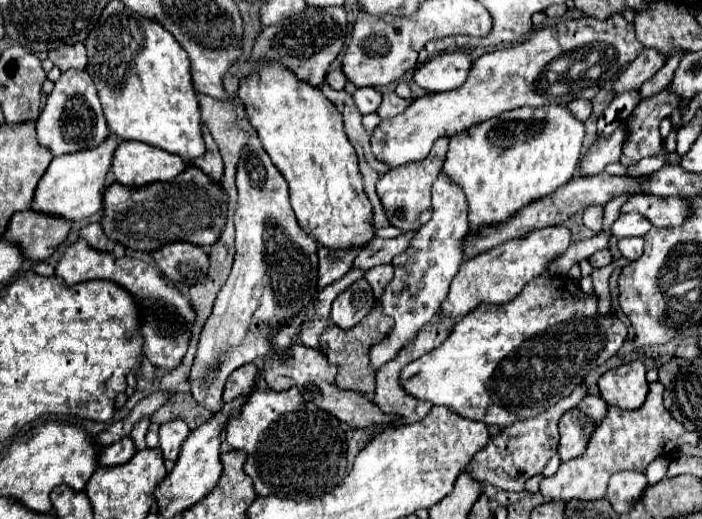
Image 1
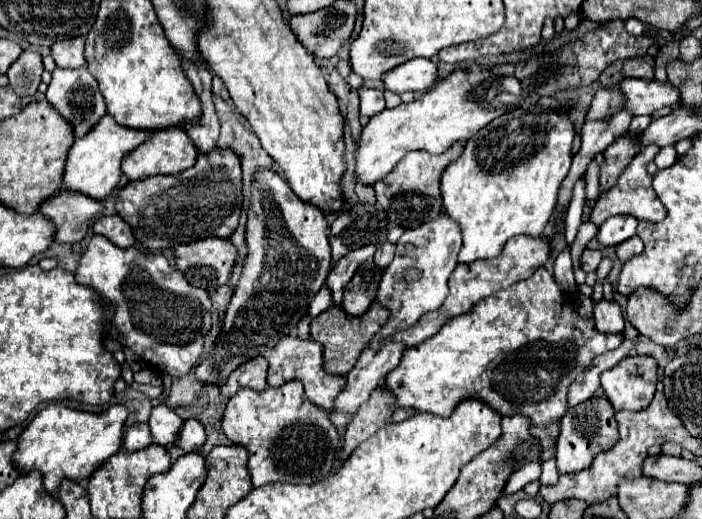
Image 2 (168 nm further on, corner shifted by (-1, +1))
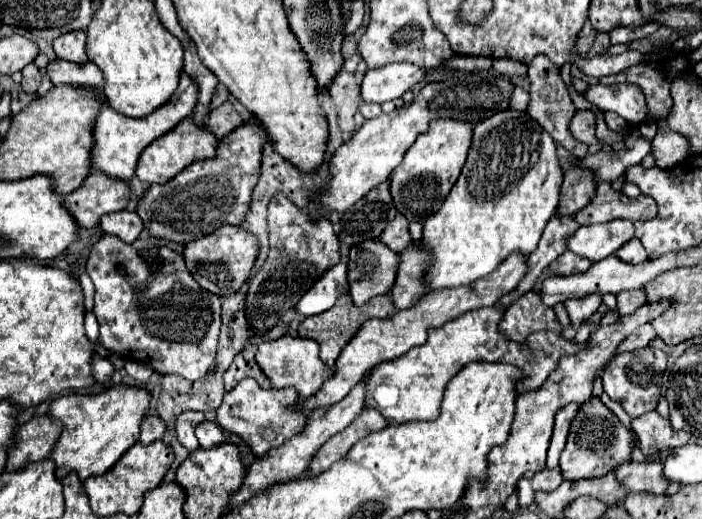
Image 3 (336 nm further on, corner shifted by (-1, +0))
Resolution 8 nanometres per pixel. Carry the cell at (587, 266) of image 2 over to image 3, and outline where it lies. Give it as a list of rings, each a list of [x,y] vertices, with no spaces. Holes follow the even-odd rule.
[[[566,251],[564,255],[560,255],[560,259],[556,259],[556,263],[550,263],[550,271],[554,275],[574,275],[574,273],[588,271],[590,265],[592,265],[590,259],[584,259],[572,251]]]

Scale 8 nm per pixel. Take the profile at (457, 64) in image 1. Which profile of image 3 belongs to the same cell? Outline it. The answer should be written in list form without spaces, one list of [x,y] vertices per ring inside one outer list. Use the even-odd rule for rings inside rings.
[[[388,63],[388,67],[366,71],[362,81],[362,101],[386,103],[398,99],[424,81],[424,77],[426,69],[414,63]]]

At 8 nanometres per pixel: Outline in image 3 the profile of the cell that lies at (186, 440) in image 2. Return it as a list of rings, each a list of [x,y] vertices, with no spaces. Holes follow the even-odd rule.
[[[202,421],[196,425],[196,437],[200,441],[200,447],[204,449],[210,449],[210,447],[216,447],[224,441],[226,433],[212,421]]]

